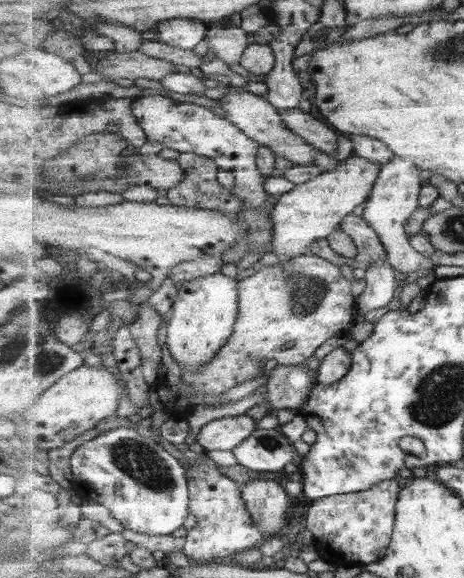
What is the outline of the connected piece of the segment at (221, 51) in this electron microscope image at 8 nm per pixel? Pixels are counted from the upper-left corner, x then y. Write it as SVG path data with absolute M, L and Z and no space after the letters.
M226 23L217 24L207 31L206 40L209 42L208 51L224 63L239 63L244 50L250 45L249 32L241 26L232 26Z

